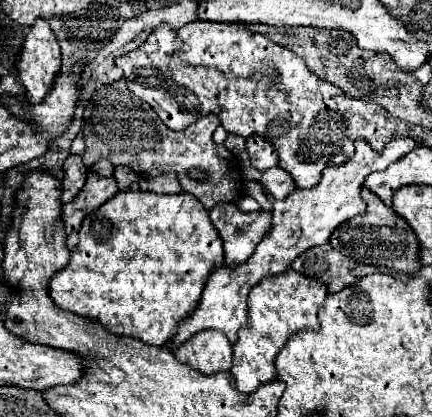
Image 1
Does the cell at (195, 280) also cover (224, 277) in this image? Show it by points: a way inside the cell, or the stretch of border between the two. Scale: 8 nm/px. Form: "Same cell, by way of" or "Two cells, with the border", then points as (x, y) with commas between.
Two cells, with the border (172, 346), (172, 341), (181, 322), (190, 317), (201, 303), (201, 296), (206, 286), (206, 281), (210, 278), (213, 270), (223, 265)

